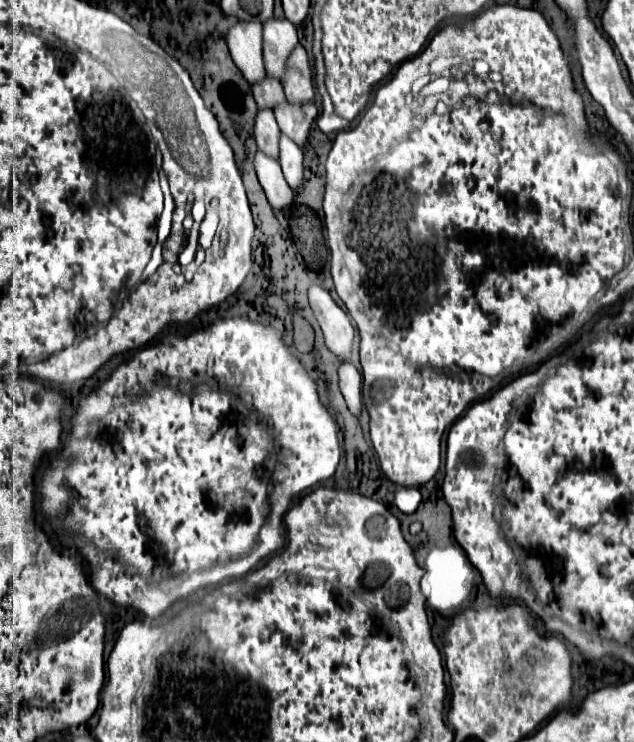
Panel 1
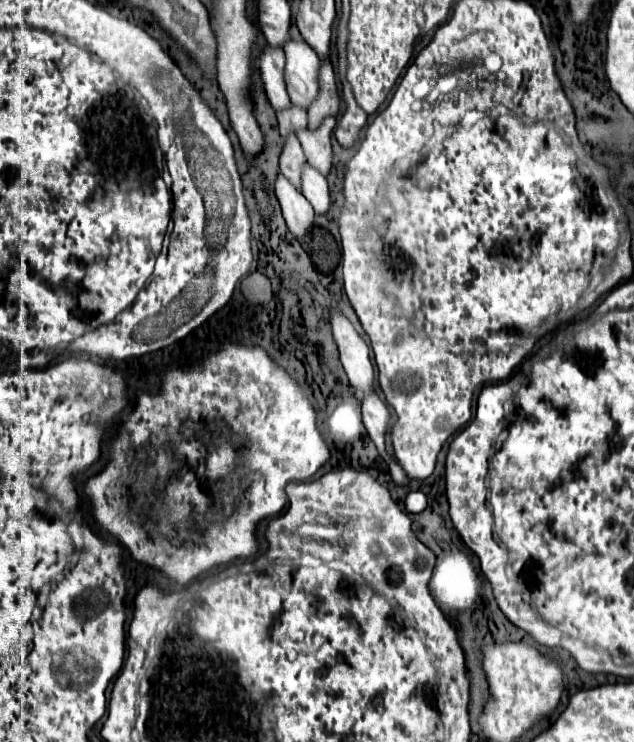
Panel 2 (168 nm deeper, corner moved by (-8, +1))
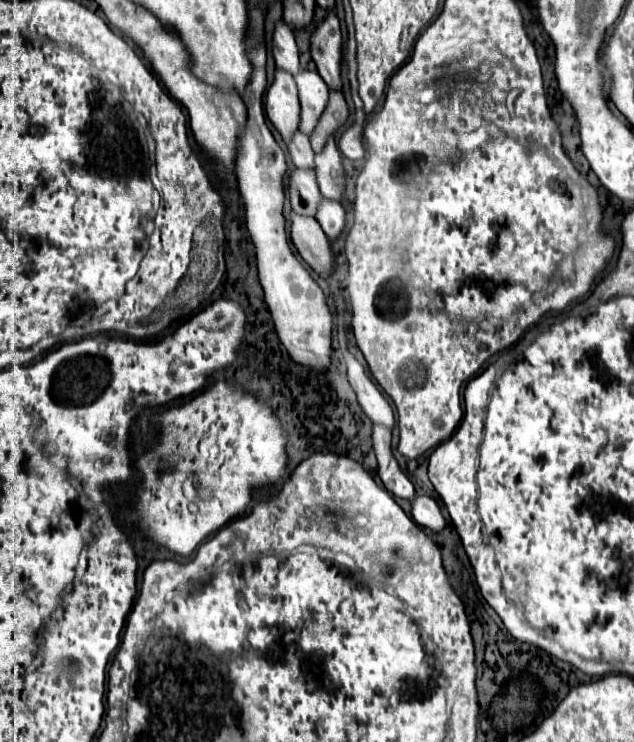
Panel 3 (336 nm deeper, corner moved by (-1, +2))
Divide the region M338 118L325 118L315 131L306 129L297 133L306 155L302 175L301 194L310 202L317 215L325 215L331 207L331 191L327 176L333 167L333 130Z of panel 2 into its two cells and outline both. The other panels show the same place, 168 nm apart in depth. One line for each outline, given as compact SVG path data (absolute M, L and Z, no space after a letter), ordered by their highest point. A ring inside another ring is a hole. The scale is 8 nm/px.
M325 118L315 131L306 129L297 133L298 141L306 155L307 163L327 177L333 167L333 130L338 118Z
M305 163L302 175L301 194L310 202L317 215L325 215L331 207L331 191L327 177Z

